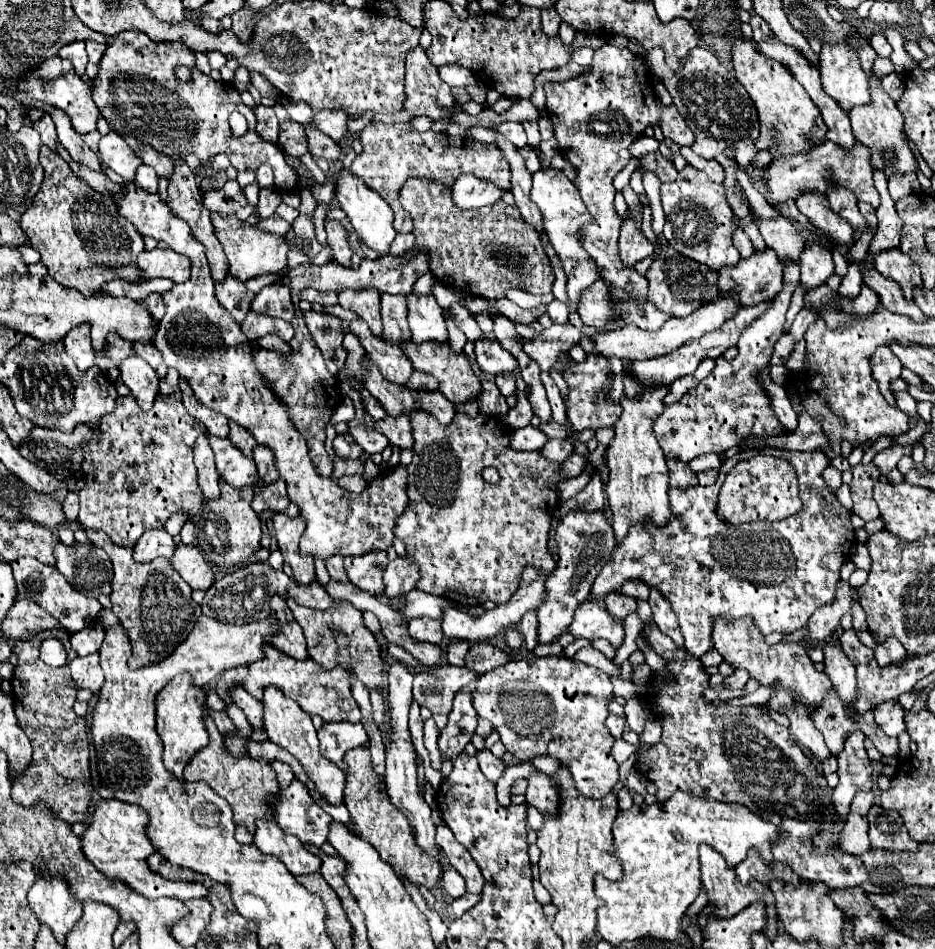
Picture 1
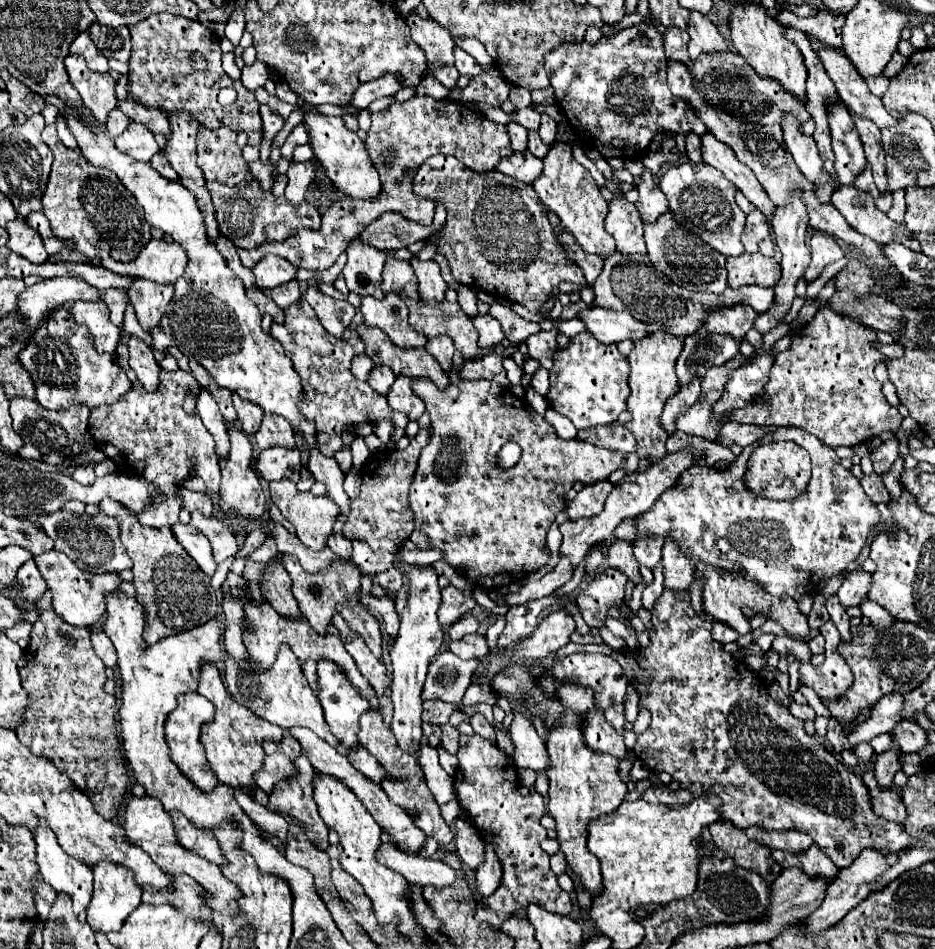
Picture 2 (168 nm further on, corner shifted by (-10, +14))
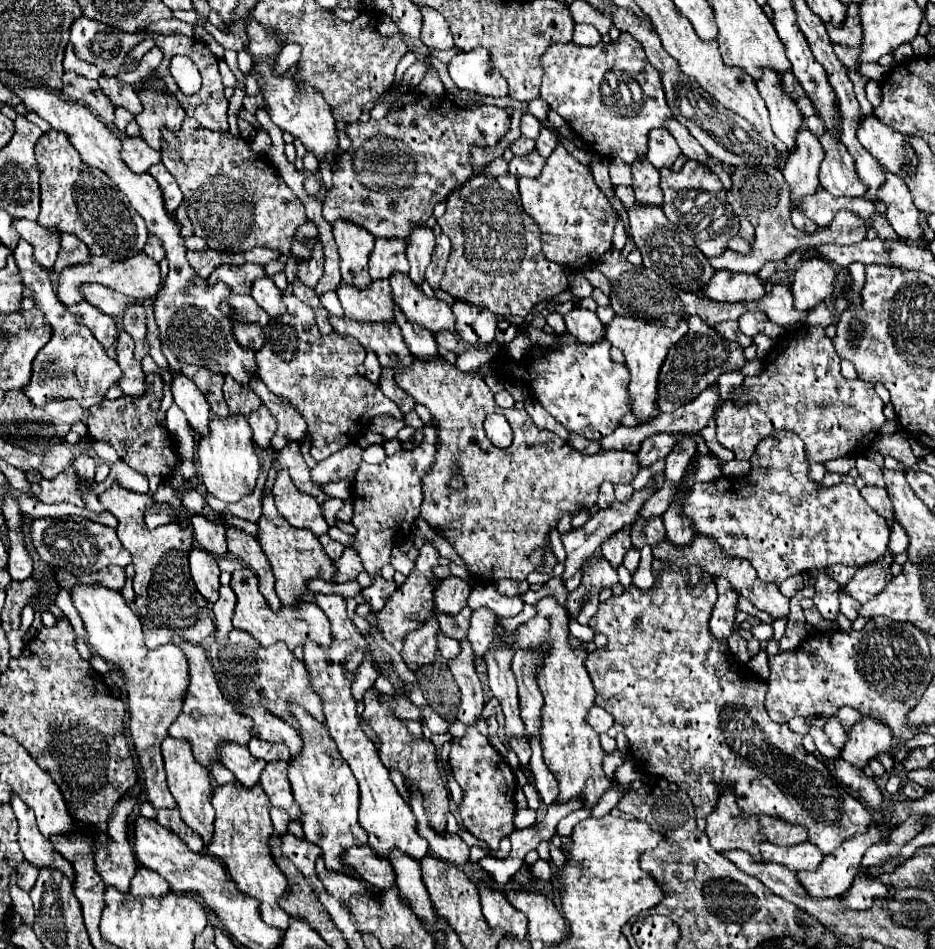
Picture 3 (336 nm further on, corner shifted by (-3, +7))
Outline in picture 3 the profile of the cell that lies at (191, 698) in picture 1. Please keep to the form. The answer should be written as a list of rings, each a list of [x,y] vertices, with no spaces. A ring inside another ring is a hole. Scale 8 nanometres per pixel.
[[[166,737],[162,741],[162,755],[164,755],[164,763],[166,763],[166,777],[168,777],[168,785],[172,791],[172,797],[178,803],[182,821],[192,827],[204,841],[204,847],[210,845],[212,841],[212,829],[214,829],[214,807],[212,807],[212,785],[210,785],[210,771],[200,765],[192,751],[190,751],[190,743],[174,739],[174,737]]]

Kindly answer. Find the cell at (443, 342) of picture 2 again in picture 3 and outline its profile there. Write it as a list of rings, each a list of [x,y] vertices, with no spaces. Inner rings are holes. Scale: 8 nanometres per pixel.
[[[438,331],[436,333],[436,341],[438,341],[438,345],[442,345],[442,347],[446,347],[448,351],[456,351],[456,347],[458,347],[458,341],[460,341],[460,335],[458,335],[458,331]]]

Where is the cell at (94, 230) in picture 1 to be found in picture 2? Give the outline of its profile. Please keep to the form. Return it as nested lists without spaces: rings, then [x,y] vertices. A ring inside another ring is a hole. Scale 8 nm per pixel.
[[[55,124],[43,130],[43,142],[51,148],[55,162],[41,198],[43,214],[51,222],[51,230],[59,240],[71,242],[73,250],[87,256],[93,266],[101,266],[99,250],[107,252],[119,262],[129,262],[139,256],[151,240],[149,224],[143,218],[143,208],[133,194],[119,182],[119,178],[105,170],[91,166],[81,154],[63,146],[57,136]]]

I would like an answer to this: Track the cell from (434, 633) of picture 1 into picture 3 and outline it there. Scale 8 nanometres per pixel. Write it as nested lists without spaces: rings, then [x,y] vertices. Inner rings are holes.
[[[446,577],[440,581],[440,585],[436,587],[436,611],[438,613],[446,613],[446,615],[456,615],[458,611],[462,611],[466,607],[466,599],[470,595],[470,585],[466,581],[462,581],[460,577]]]

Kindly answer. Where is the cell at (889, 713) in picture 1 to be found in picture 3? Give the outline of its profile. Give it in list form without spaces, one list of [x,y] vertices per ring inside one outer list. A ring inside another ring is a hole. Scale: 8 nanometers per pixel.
[[[866,715],[850,729],[850,741],[842,749],[842,759],[864,769],[870,759],[876,759],[880,753],[890,753],[890,745],[890,727],[876,723],[872,715]]]

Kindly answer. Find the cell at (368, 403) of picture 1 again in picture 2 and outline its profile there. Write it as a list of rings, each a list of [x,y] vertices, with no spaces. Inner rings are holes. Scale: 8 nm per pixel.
[[[375,366],[375,368],[371,370],[367,382],[369,382],[379,394],[387,396],[389,388],[391,388],[393,382],[395,382],[395,376],[393,376],[393,372],[389,372],[389,368],[377,368],[377,366]]]

